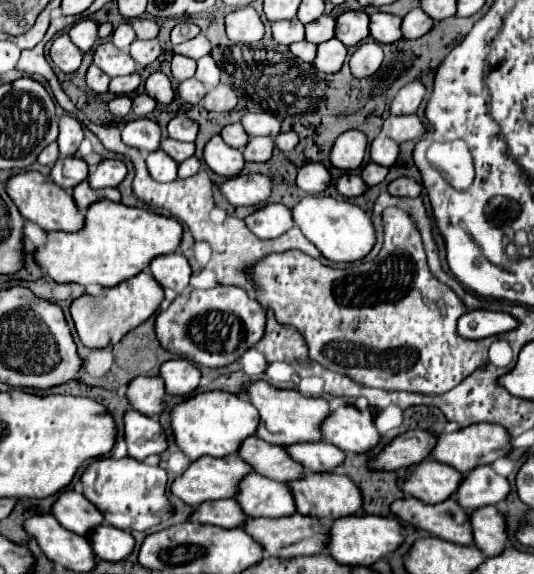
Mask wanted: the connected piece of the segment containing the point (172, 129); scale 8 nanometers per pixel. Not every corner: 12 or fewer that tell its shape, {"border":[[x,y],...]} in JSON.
{"border":[[173,117],[167,133],[177,141],[195,141],[197,123]]}

